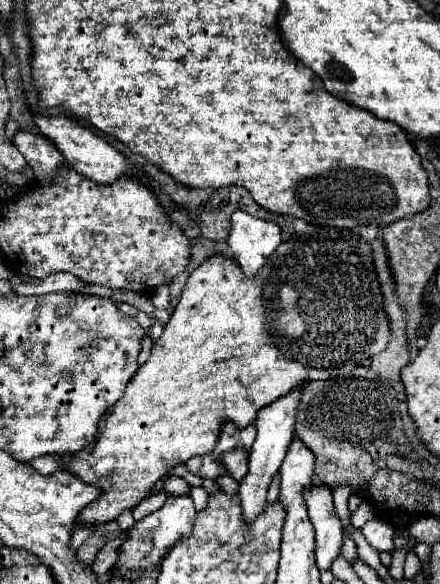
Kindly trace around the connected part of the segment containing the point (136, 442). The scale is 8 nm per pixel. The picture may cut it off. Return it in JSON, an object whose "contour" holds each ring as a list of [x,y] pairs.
{"contour":[[[342,229],[340,233],[346,233],[346,237],[344,237],[346,245],[294,245],[294,241],[292,243],[286,241],[284,245],[280,245],[276,249],[276,253],[268,259],[268,263],[254,277],[246,277],[242,273],[240,265],[234,259],[224,257],[222,253],[216,253],[216,255],[208,257],[190,275],[190,279],[188,279],[188,283],[184,287],[184,293],[182,293],[182,297],[180,297],[180,301],[178,301],[168,325],[164,327],[162,337],[152,347],[152,353],[150,353],[148,361],[134,373],[134,377],[130,379],[130,383],[128,383],[128,387],[124,391],[124,397],[116,405],[112,405],[108,409],[108,413],[102,417],[100,429],[98,429],[98,439],[92,443],[90,455],[86,455],[86,449],[84,449],[82,453],[78,453],[78,457],[64,457],[64,459],[38,457],[38,459],[30,459],[28,465],[32,469],[36,469],[38,473],[44,473],[44,475],[50,475],[54,471],[66,469],[66,471],[74,473],[76,477],[84,479],[86,483],[99,485],[100,481],[102,495],[100,495],[100,499],[92,501],[80,513],[80,521],[84,521],[88,525],[108,523],[110,519],[116,519],[124,509],[136,507],[148,495],[148,491],[156,485],[156,481],[162,479],[166,473],[170,473],[176,465],[186,463],[194,455],[212,453],[216,443],[218,443],[218,437],[220,437],[220,431],[222,431],[224,423],[234,423],[238,429],[244,429],[246,425],[256,421],[256,411],[258,409],[270,405],[278,397],[284,397],[286,393],[290,393],[290,389],[296,389],[300,385],[308,385],[310,381],[326,381],[326,379],[348,377],[354,371],[354,367],[358,367],[362,361],[366,361],[368,357],[378,355],[380,351],[384,351],[388,341],[390,341],[390,333],[392,331],[390,331],[390,321],[386,321],[388,315],[386,315],[384,305],[382,305],[384,297],[382,297],[382,289],[380,289],[378,275],[376,275],[376,269],[374,269],[374,253],[372,253],[370,245],[362,243],[362,239],[358,237],[358,231]]]}

